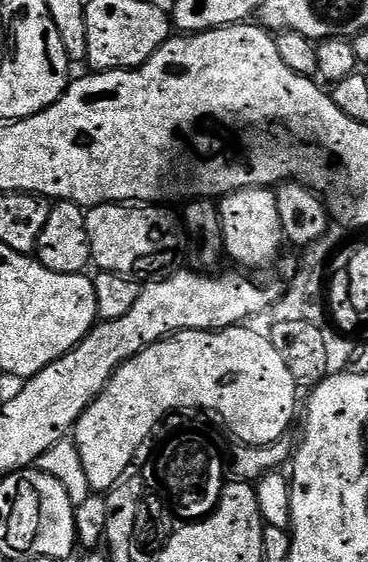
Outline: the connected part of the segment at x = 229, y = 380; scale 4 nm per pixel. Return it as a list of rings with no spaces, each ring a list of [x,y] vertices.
[[[248,327],[176,332],[143,348],[141,352],[134,354],[134,358],[118,366],[102,394],[98,394],[91,406],[80,415],[74,429],[74,443],[81,456],[82,470],[85,471],[86,482],[93,493],[107,494],[125,479],[127,472],[124,471],[131,466],[136,451],[144,443],[147,445],[161,421],[176,414],[171,412],[176,412],[179,408],[205,408],[206,411],[221,416],[241,444],[270,445],[285,439],[284,431],[291,426],[292,419],[295,416],[297,419],[298,416],[298,389],[286,367],[286,361],[278,355],[278,350],[274,350],[269,337],[264,332],[255,332]]]

